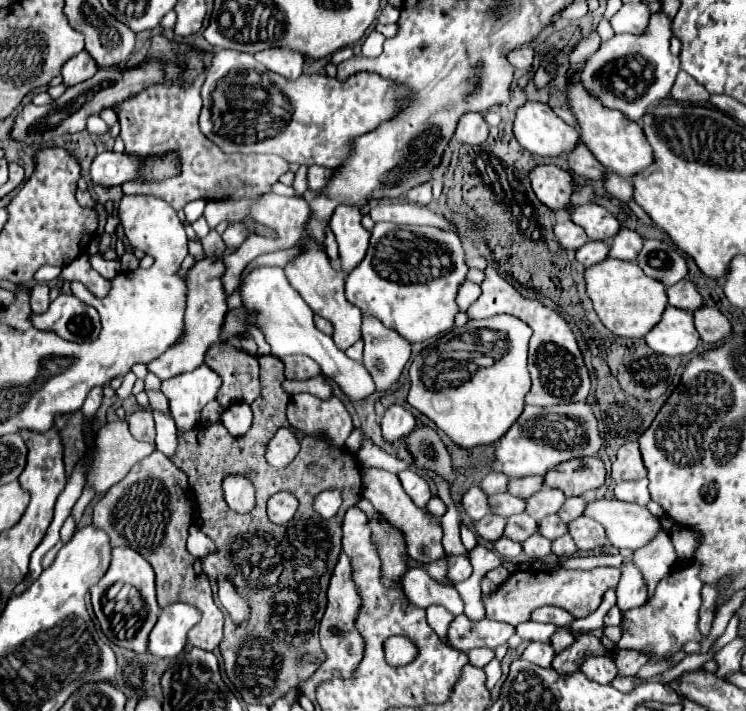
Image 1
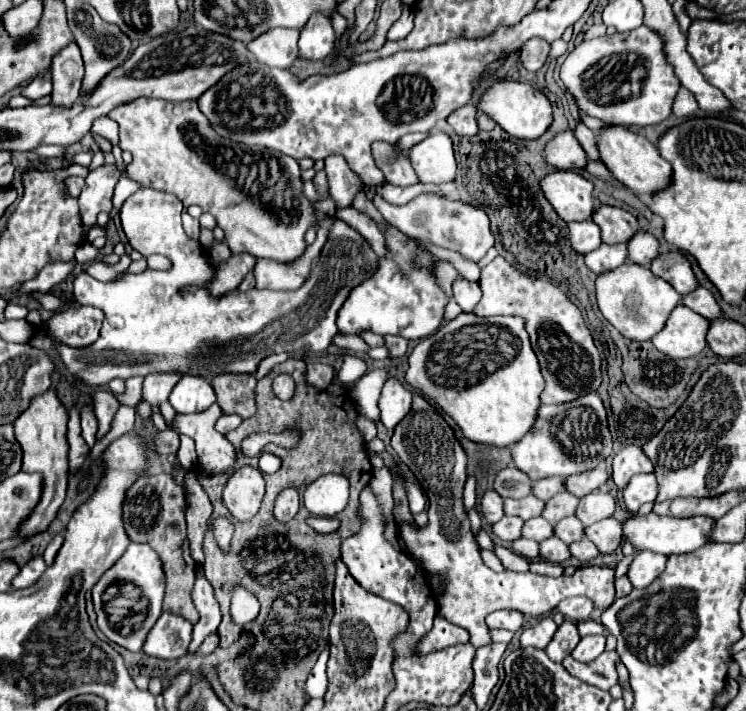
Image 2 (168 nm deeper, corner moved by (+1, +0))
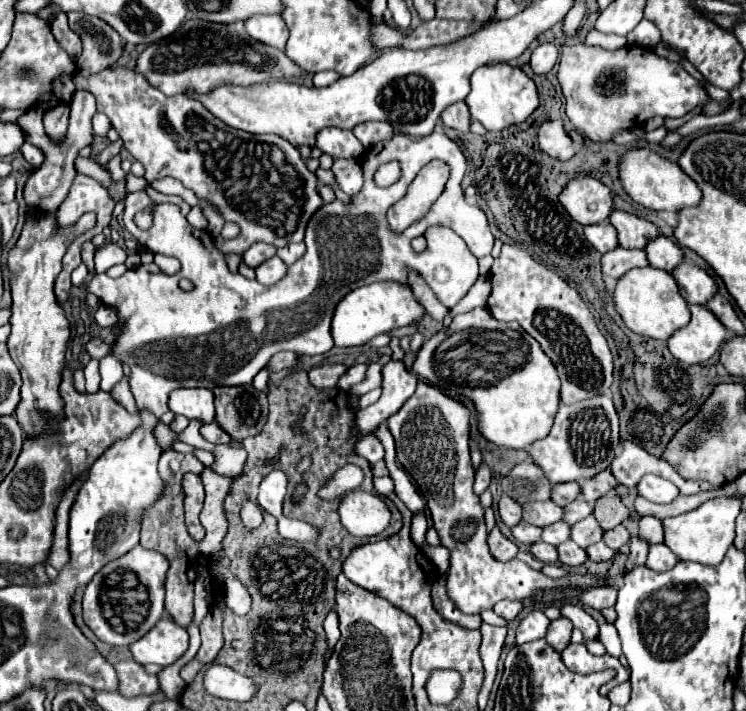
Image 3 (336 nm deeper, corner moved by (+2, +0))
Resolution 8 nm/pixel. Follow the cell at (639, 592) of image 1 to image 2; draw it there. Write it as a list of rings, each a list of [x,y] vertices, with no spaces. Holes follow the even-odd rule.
[[[654,552],[636,554],[626,572],[632,588],[648,588],[662,574],[664,564],[666,564],[666,556],[662,554],[654,554]]]

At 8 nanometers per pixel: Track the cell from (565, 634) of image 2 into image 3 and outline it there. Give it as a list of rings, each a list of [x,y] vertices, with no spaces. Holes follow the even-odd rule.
[[[557,618],[549,624],[549,630],[547,630],[547,636],[545,640],[557,650],[561,652],[569,642],[571,642],[571,630],[573,630],[573,624],[567,620],[567,618]]]

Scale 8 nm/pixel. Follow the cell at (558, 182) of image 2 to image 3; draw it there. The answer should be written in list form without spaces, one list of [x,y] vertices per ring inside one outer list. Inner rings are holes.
[[[589,176],[569,182],[561,192],[559,200],[565,206],[565,210],[573,216],[573,220],[577,220],[583,226],[599,224],[607,220],[613,212],[611,188]]]

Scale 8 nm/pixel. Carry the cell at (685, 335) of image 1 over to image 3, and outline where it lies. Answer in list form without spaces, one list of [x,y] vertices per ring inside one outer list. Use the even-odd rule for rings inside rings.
[[[689,306],[689,310],[691,322],[667,340],[667,348],[685,364],[701,364],[721,348],[727,340],[727,330],[709,308]]]

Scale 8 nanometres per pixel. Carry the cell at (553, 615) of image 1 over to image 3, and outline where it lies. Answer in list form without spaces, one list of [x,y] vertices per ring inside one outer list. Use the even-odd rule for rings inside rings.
[[[613,586],[591,588],[591,590],[587,590],[587,592],[583,592],[579,596],[579,602],[583,606],[595,608],[595,610],[603,610],[603,608],[615,606],[615,600],[617,600],[617,588],[613,588]]]

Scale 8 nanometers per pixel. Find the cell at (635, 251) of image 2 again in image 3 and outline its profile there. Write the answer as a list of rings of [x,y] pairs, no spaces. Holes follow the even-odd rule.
[[[659,236],[655,240],[651,240],[645,248],[649,264],[667,272],[673,272],[673,268],[677,268],[677,264],[683,262],[683,250],[669,238]]]

